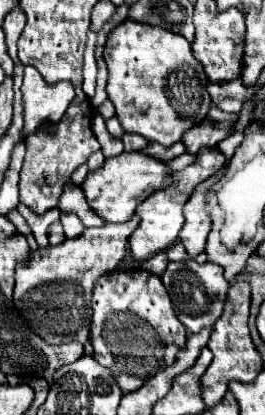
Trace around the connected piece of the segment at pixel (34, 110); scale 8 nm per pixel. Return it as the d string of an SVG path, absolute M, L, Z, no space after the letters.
M25 66L21 92L25 108L23 138L27 134L33 134L45 122L59 122L71 98L75 96L71 82L59 82L49 86L33 66Z

